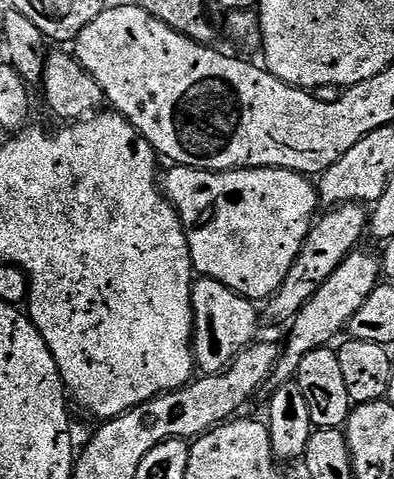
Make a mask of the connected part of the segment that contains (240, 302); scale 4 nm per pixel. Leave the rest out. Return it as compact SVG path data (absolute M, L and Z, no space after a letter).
M200 278L195 281L192 285L192 319L194 321L194 364L201 373L204 374L215 374L217 372L223 372L229 364L232 363L233 359L240 355L245 348L249 347L257 339L256 336L256 316L258 320L258 308L253 301L248 300L244 296L239 296L234 290L230 290L226 286L222 286L222 282L217 280L209 280L207 278Z

